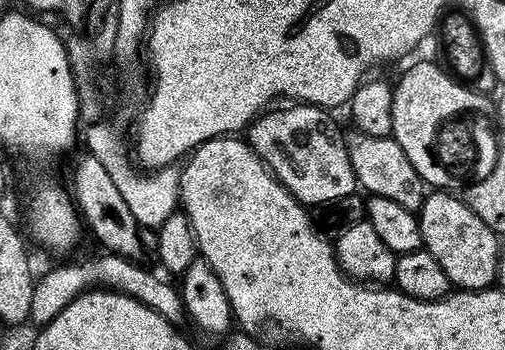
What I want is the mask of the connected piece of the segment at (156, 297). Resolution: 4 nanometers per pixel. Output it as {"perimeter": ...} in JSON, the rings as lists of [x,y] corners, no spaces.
{"perimeter":[[[109,253],[100,254],[102,255],[98,257],[84,259],[81,263],[66,263],[54,267],[44,275],[39,274],[35,278],[34,288],[32,289],[32,309],[29,317],[29,322],[35,323],[35,328],[47,327],[75,297],[92,288],[121,291],[124,295],[148,305],[149,308],[160,313],[174,326],[181,326],[185,322],[181,292],[175,286],[173,288],[168,283],[169,280],[160,279],[150,270],[142,267],[143,264],[135,260]]]}

